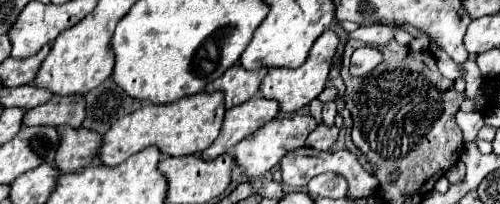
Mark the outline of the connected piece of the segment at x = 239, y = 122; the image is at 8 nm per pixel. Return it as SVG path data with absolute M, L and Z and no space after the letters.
M259 95L251 97L249 101L229 109L223 117L223 125L219 131L219 137L201 153L201 159L215 159L229 149L233 149L241 139L255 133L255 129L263 127L271 119L275 119L279 113L277 101L263 99Z

